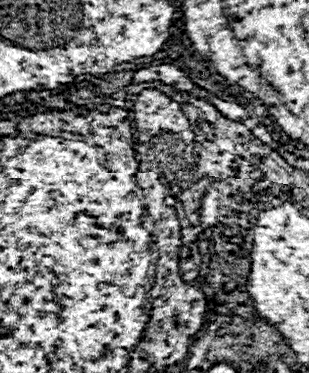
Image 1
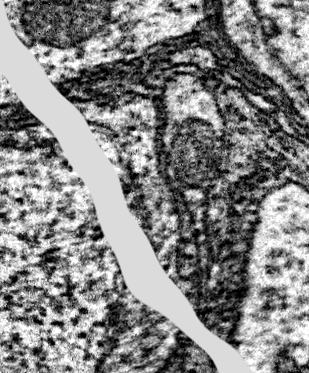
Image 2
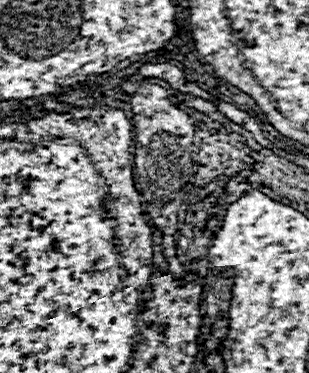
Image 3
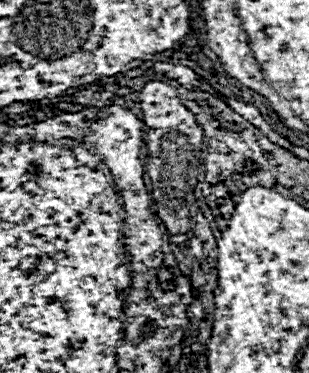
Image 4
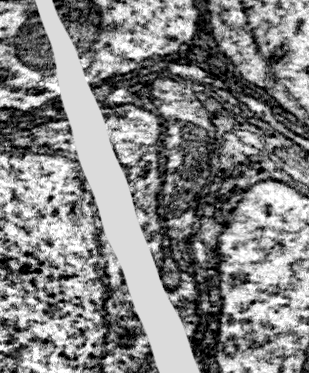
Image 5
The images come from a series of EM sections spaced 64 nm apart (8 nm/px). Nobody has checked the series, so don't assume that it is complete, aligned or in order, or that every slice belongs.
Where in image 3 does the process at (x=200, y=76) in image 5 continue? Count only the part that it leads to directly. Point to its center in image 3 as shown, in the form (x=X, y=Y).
(x=169, y=73)

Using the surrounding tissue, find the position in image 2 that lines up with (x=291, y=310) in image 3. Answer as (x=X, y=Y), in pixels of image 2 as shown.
(x=299, y=298)

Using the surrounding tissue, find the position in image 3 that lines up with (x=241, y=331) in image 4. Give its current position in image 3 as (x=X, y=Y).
(x=253, y=329)

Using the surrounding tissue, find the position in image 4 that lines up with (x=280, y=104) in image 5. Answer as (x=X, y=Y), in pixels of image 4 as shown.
(x=271, y=107)

